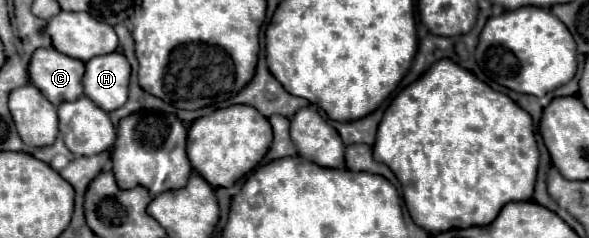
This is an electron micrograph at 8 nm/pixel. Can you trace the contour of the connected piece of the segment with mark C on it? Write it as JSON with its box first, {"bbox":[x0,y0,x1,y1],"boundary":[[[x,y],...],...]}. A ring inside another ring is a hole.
{"bbox":[29,46,85,106],"boundary":[[[53,46],[35,50],[29,62],[31,84],[55,106],[67,100],[77,100],[83,94],[83,74],[85,64],[81,60],[69,58]]]}

